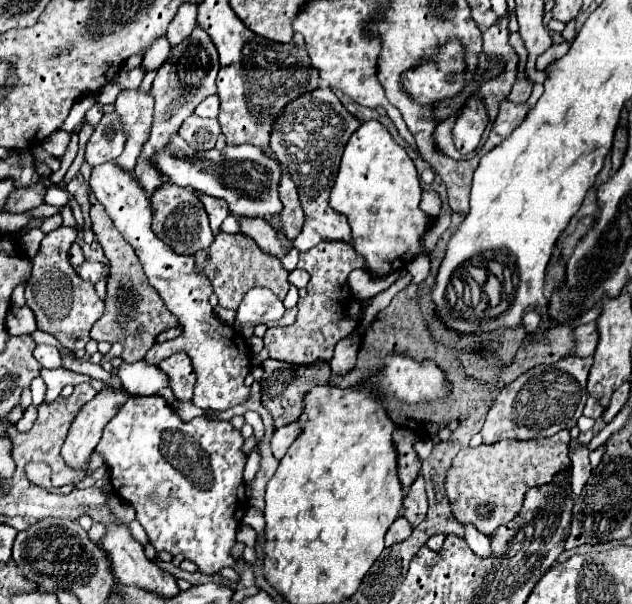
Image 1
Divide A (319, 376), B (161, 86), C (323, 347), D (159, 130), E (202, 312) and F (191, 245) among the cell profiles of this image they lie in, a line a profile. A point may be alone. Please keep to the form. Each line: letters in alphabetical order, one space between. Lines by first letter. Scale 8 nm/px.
A
B D
C
E
F

